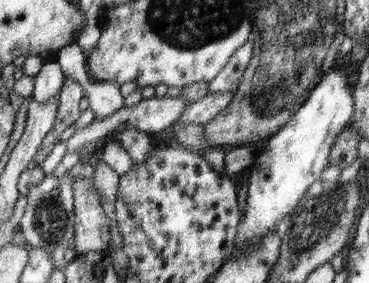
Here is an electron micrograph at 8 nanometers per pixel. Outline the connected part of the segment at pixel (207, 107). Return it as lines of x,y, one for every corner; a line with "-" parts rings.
209,92
202,100
190,103
174,123
205,125
220,114
232,100
234,92

